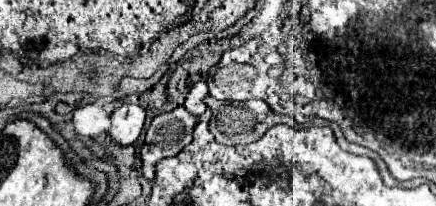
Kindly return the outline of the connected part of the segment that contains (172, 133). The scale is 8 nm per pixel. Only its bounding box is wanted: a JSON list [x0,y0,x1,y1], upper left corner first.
[140,107,198,183]

